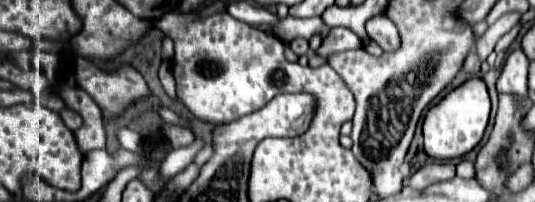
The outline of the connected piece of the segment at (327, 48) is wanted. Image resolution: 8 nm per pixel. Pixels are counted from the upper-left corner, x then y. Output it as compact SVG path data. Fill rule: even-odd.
M334 27L326 35L326 39L322 41L322 45L316 51L316 55L324 57L328 61L330 55L334 55L334 53L348 51L348 49L360 49L360 47L362 47L362 39L354 31L344 29L344 27Z

